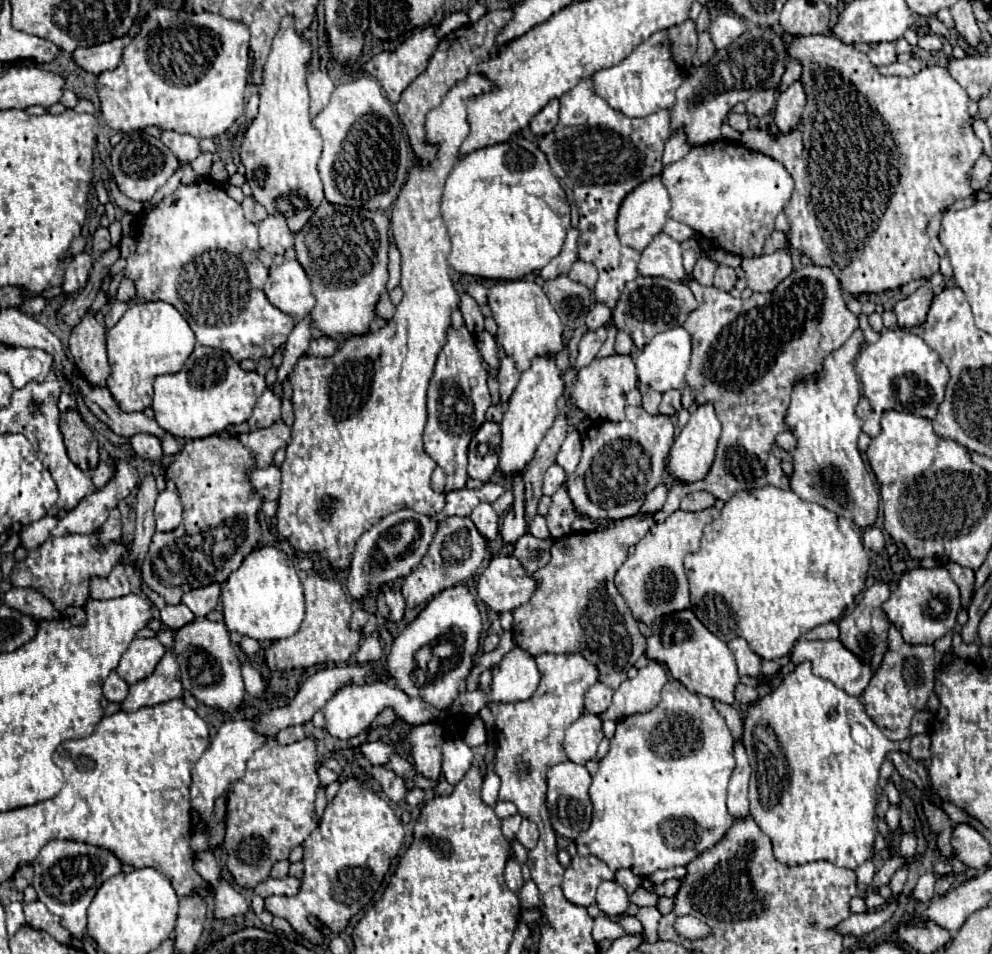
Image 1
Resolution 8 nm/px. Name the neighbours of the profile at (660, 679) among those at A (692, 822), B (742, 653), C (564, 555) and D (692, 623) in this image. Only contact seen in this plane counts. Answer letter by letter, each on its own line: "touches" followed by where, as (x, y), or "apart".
A: touches (650, 709)
B: apart
C: touches (620, 683)
D: touches (664, 666)

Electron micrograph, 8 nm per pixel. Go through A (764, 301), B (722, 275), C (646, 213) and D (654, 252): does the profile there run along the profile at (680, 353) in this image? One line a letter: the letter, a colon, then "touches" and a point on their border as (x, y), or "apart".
A: touches (690, 351)
B: apart
C: apart
D: apart

